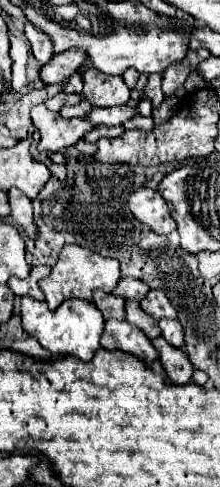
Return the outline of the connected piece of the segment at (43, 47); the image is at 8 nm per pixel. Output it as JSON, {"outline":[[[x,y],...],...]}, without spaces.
{"outline":[[[24,23],[26,27],[24,27],[24,31],[26,31],[26,37],[28,37],[28,41],[30,41],[30,45],[32,45],[32,53],[34,53],[34,57],[44,65],[44,63],[48,63],[50,61],[50,57],[54,55],[54,51],[52,51],[52,43],[50,43],[50,39],[42,33],[42,31],[38,31],[36,27],[32,27],[32,23]]]}

